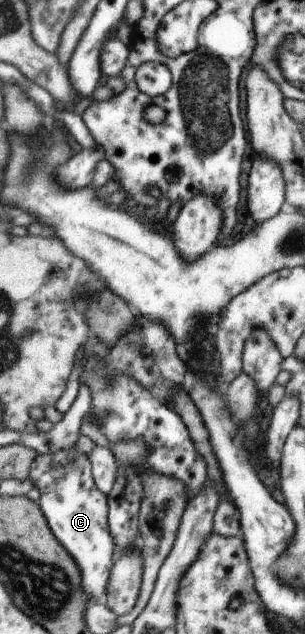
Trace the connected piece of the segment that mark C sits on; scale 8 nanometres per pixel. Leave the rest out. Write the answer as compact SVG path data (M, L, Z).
M76 448L42 454L32 464L29 477L41 491L43 512L52 531L81 567L83 588L90 601L107 597L118 549L109 524L109 501L95 484L91 459Z

